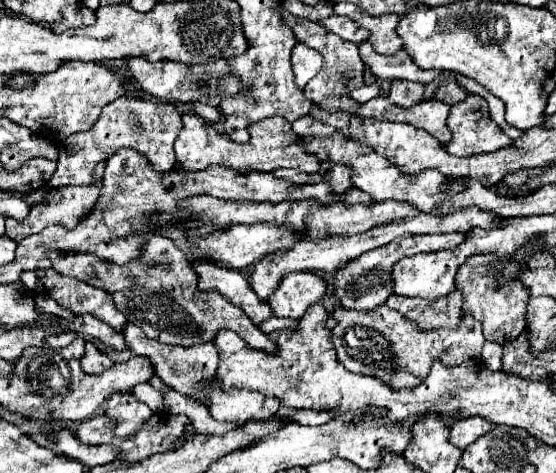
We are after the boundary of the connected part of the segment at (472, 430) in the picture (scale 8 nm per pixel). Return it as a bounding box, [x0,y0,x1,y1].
[451,418,495,450]

